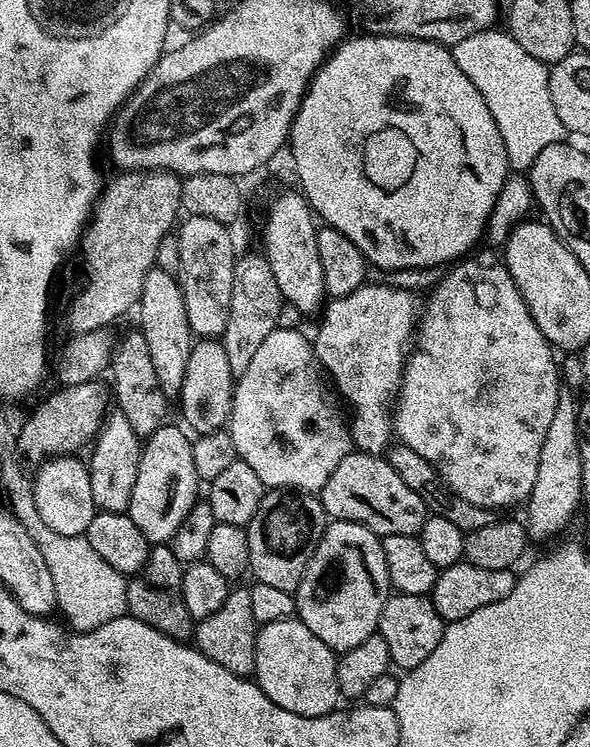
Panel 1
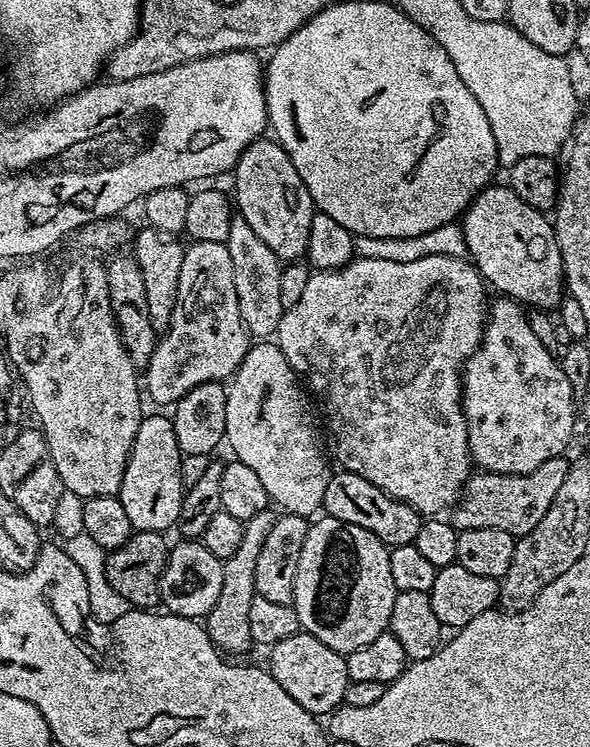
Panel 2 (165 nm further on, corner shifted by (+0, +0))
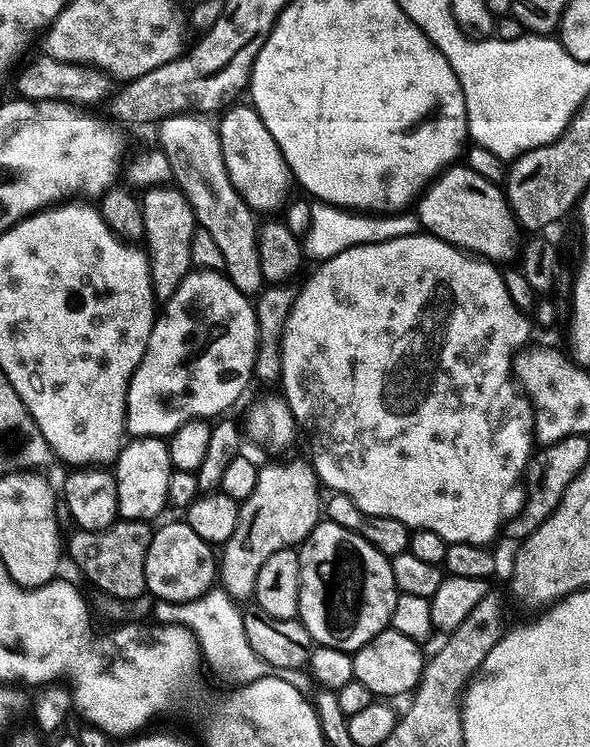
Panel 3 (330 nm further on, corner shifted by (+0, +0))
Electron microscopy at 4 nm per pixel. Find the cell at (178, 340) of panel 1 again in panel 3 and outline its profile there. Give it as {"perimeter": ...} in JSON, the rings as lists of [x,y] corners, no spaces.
{"perimeter":[[[175,186],[149,188],[139,197],[139,202],[144,223],[142,244],[148,253],[152,293],[157,301],[163,302],[170,299],[174,290],[178,290],[182,278],[186,278],[186,274],[193,271],[190,242],[198,227],[196,215],[190,202],[186,202],[180,189]]]}

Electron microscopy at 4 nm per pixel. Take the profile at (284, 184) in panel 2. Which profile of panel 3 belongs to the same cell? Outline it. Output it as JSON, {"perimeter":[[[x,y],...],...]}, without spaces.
{"perimeter":[[[247,103],[239,104],[229,107],[219,117],[221,120],[218,120],[226,174],[230,174],[234,190],[238,190],[240,197],[251,206],[253,212],[263,214],[263,212],[278,211],[279,213],[293,195],[291,194],[292,188],[294,189],[292,171],[288,168],[286,158],[282,158],[282,150],[278,150],[278,142],[274,142],[274,134],[266,130],[266,122],[262,122],[256,109]]]}

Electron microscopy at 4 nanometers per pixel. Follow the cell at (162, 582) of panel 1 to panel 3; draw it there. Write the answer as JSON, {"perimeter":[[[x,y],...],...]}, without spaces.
{"perimeter":[[[117,519],[106,530],[101,532],[73,531],[73,536],[66,540],[66,556],[72,559],[72,564],[93,584],[97,593],[113,596],[119,600],[133,600],[146,592],[146,550],[150,550],[150,538],[154,528],[146,520]]]}

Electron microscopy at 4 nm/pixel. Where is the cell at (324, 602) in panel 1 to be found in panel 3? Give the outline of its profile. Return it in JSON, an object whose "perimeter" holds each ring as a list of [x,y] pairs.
{"perimeter":[[[321,519],[298,548],[300,554],[300,623],[306,626],[313,641],[319,647],[357,652],[370,638],[389,627],[394,614],[394,602],[398,595],[394,582],[394,570],[389,557],[384,556],[366,538],[356,532],[338,526],[333,520]]]}

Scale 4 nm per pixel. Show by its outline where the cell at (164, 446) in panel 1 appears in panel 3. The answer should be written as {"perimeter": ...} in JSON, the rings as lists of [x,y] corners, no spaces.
{"perimeter":[[[137,436],[129,439],[114,461],[119,515],[125,520],[155,521],[155,516],[163,508],[169,507],[168,491],[170,474],[173,471],[167,439],[158,436]]]}

